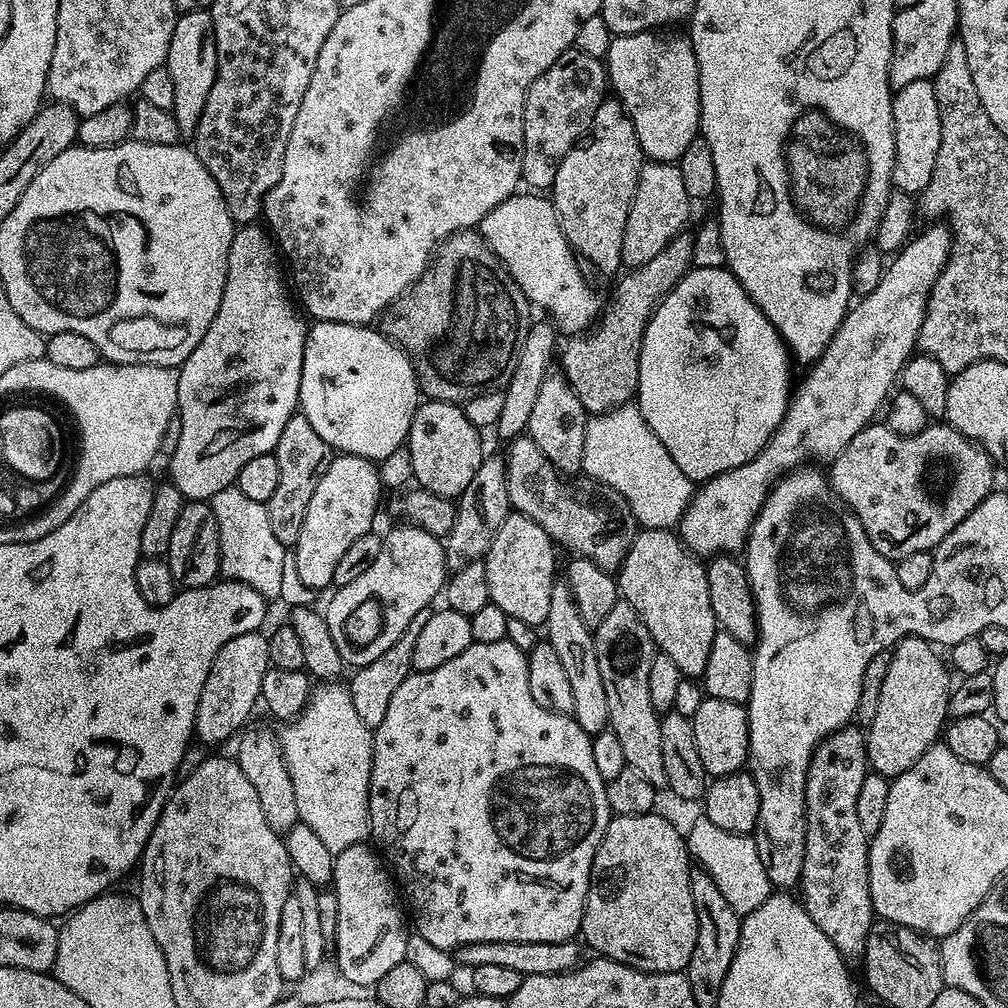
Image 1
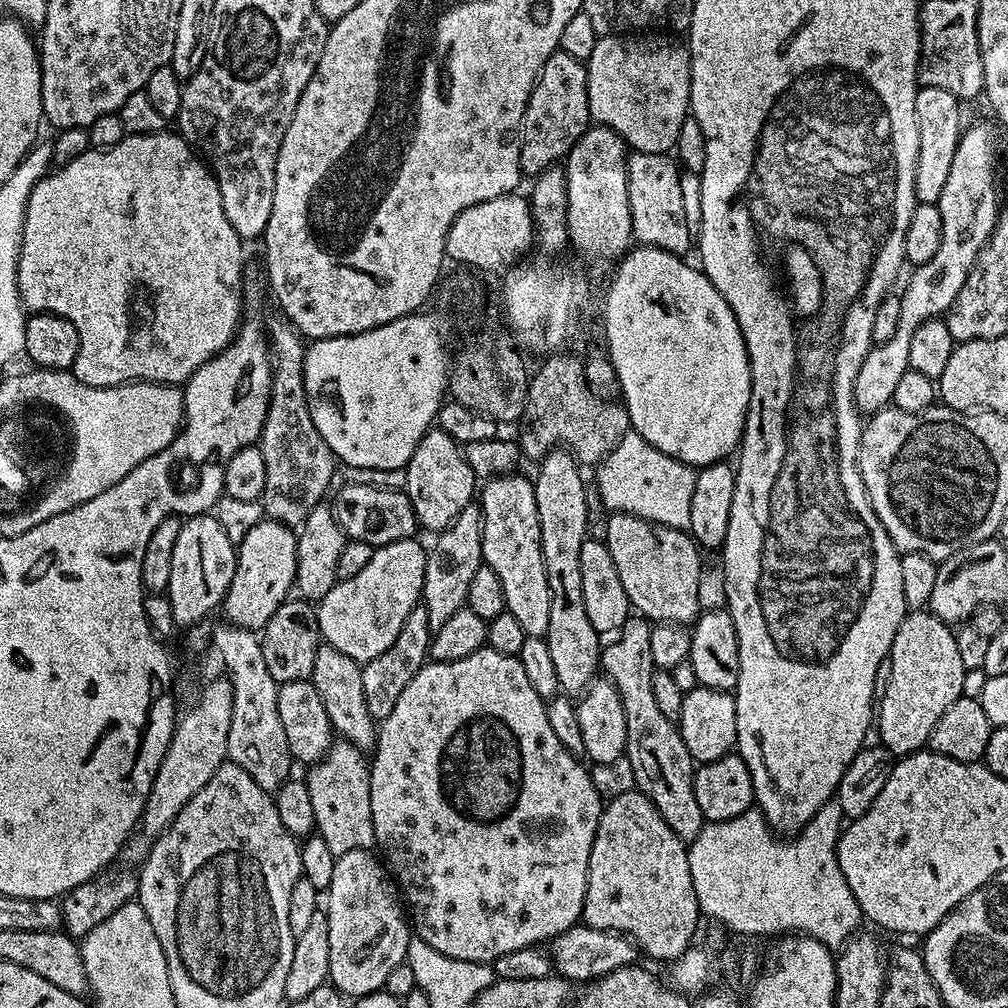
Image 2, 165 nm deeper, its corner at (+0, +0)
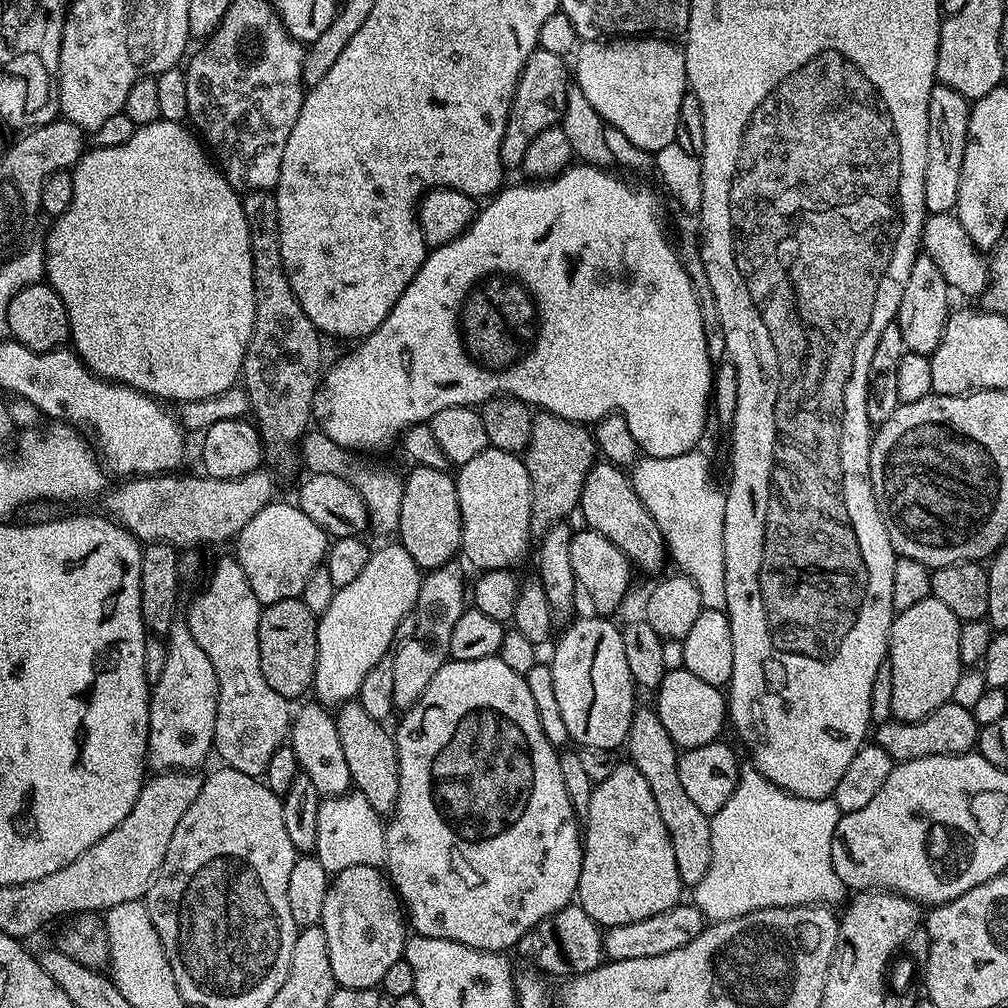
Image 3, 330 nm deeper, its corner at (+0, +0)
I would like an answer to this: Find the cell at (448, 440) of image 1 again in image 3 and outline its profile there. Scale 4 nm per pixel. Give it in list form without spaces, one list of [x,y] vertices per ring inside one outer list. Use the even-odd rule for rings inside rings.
[[[419,466],[411,470],[413,472],[402,480],[404,493],[398,542],[422,570],[453,563],[455,556],[452,555],[461,551],[462,538],[462,514],[458,506],[456,481],[445,470],[430,470]]]

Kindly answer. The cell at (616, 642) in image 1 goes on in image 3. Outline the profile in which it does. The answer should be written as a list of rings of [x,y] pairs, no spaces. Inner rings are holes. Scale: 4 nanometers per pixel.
[[[637,707],[632,713],[632,725],[628,731],[626,749],[627,759],[639,770],[642,778],[650,782],[650,794],[654,794],[654,806],[658,806],[658,814],[662,814],[662,826],[670,834],[670,846],[674,846],[674,863],[678,866],[680,880],[686,886],[694,886],[702,882],[706,870],[710,868],[710,826],[712,821],[705,812],[694,806],[693,800],[682,790],[682,781],[678,778],[678,762],[680,752],[676,744],[666,734],[666,726],[658,718],[651,707]]]

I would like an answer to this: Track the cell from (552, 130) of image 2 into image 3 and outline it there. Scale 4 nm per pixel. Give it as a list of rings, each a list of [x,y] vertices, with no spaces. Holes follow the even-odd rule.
[[[537,48],[534,54],[530,54],[530,58],[524,63],[510,106],[508,125],[502,134],[500,157],[502,166],[506,170],[519,169],[522,158],[526,154],[526,146],[530,146],[530,142],[534,142],[534,138],[538,138],[542,130],[557,127],[564,117],[566,94],[570,87],[570,68],[569,65],[567,68],[564,63],[566,63],[565,57],[550,54],[550,50],[541,48]]]

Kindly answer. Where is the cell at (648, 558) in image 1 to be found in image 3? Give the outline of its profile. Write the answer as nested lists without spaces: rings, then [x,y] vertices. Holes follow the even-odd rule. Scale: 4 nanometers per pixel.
[[[597,462],[592,465],[590,474],[586,474],[586,482],[582,486],[579,515],[584,515],[583,523],[593,528],[602,538],[610,538],[622,554],[637,569],[644,572],[656,572],[666,564],[666,545],[662,530],[658,530],[658,522],[642,506],[642,498],[632,488],[632,481],[619,467],[609,462]]]

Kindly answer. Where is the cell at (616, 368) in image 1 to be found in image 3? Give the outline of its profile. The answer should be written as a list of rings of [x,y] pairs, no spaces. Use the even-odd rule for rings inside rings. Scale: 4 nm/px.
[[[540,410],[532,417],[530,442],[522,459],[532,483],[530,530],[533,537],[539,538],[555,524],[567,521],[571,512],[577,511],[586,474],[590,474],[592,465],[598,460],[596,438],[585,425]]]

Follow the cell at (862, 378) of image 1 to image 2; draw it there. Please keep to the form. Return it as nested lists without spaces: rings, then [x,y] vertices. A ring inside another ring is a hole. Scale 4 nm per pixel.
[[[980,120],[961,131],[958,150],[954,150],[954,163],[950,165],[950,175],[946,177],[938,205],[942,214],[942,242],[938,246],[938,254],[934,254],[930,262],[915,265],[913,272],[916,273],[909,278],[904,292],[899,293],[900,321],[894,330],[894,338],[868,349],[854,382],[854,398],[861,413],[871,414],[889,407],[898,378],[909,371],[910,338],[914,338],[914,330],[918,330],[922,322],[935,320],[947,313],[994,230],[1000,217],[1002,193],[996,181],[997,129],[993,128]]]

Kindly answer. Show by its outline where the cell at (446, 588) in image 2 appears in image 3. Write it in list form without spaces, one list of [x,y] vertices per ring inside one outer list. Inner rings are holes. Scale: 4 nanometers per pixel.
[[[453,562],[433,568],[420,581],[414,609],[416,618],[414,634],[410,634],[410,638],[399,641],[398,647],[391,657],[394,670],[393,709],[407,710],[411,708],[422,694],[422,690],[426,690],[426,686],[430,686],[430,678],[434,678],[434,674],[438,674],[438,670],[442,670],[442,666],[447,664],[450,659],[450,637],[454,630],[454,622],[458,622],[458,618],[462,618],[466,607],[464,572],[458,564]]]

